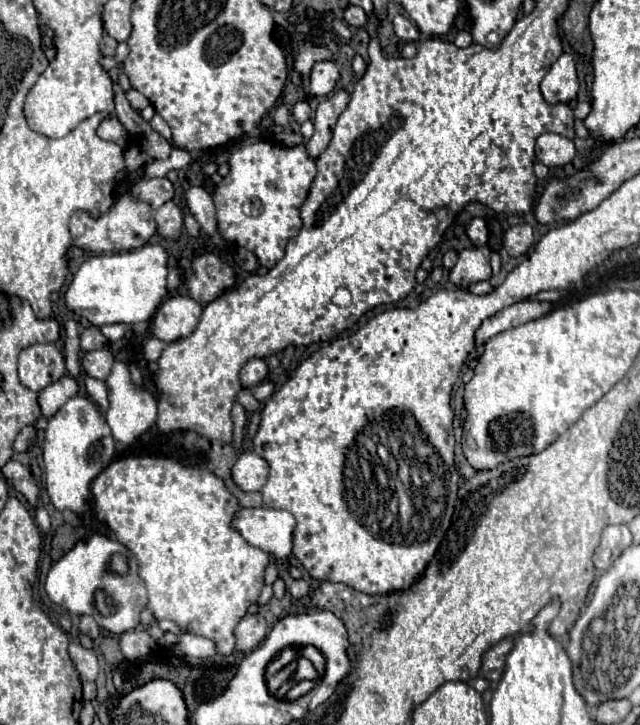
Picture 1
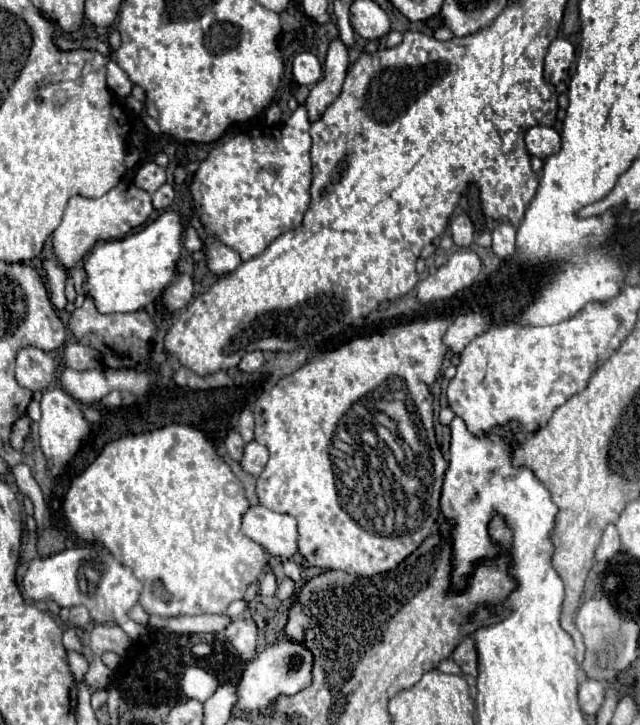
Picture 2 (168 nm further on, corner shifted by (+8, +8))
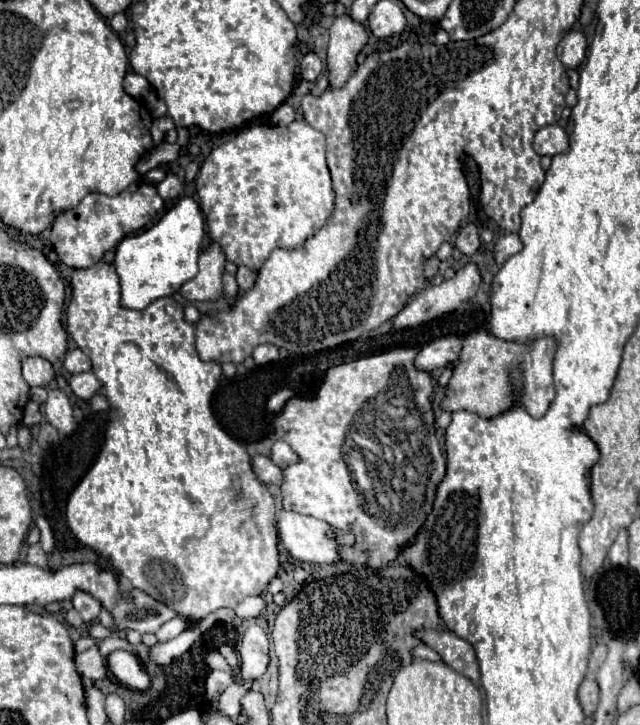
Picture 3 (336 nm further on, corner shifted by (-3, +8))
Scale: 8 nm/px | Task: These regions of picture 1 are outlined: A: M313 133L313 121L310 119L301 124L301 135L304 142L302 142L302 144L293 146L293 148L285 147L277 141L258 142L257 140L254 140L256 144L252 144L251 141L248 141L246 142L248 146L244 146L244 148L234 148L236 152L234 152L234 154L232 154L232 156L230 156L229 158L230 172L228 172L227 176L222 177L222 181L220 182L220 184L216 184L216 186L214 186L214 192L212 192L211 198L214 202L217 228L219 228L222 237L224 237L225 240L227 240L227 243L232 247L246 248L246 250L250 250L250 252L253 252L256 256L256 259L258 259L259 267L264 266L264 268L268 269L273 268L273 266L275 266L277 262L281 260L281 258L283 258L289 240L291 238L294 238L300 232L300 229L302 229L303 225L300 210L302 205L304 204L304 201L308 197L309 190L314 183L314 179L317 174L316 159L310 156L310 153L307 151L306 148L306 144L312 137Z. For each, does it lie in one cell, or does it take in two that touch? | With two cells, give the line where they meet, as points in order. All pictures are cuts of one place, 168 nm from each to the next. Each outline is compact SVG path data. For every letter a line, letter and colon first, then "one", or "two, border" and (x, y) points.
A: one

